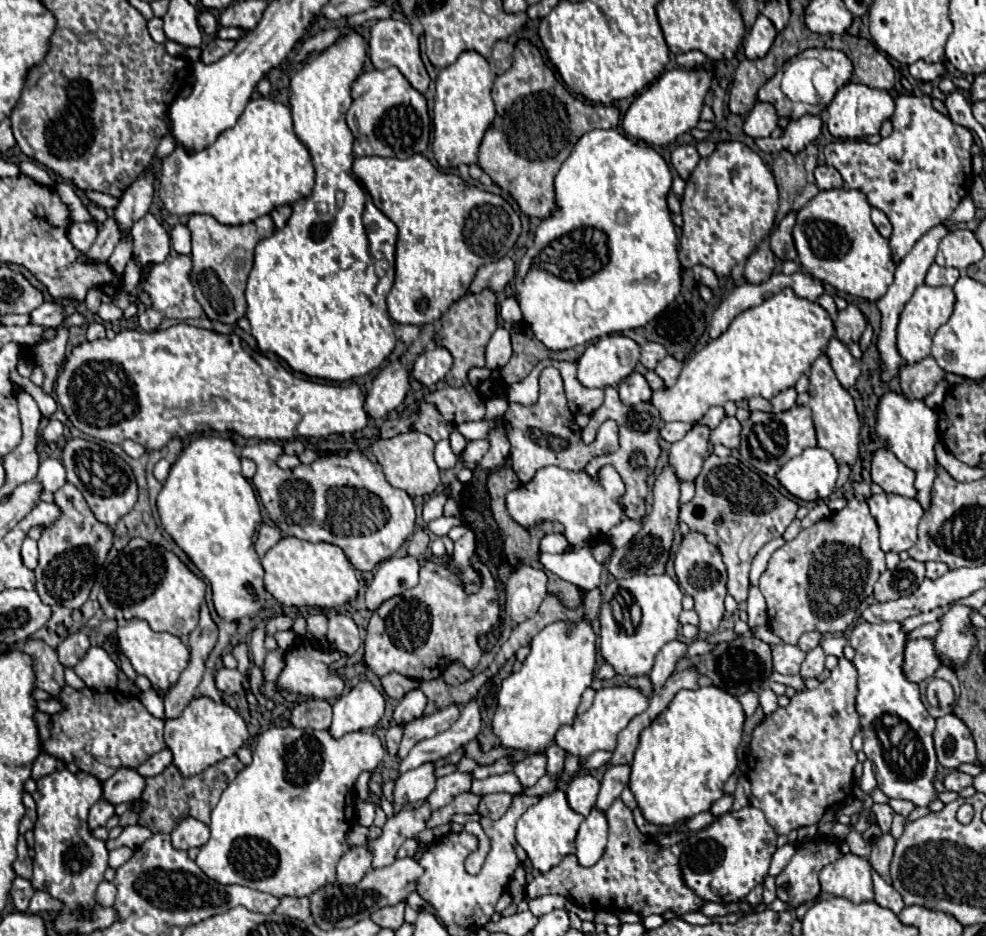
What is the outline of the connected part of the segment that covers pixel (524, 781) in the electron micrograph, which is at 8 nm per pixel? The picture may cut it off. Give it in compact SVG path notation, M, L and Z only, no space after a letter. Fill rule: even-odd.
M532 754L532 756L526 756L524 760L520 760L514 770L512 770L518 778L518 782L528 788L528 786L534 786L544 774L546 774L546 758L544 754Z

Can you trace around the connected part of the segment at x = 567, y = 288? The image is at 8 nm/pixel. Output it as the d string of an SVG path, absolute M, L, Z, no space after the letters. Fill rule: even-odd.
M590 130L586 132L574 146L572 154L564 160L560 172L556 174L556 210L540 222L534 234L534 246L530 246L516 268L516 292L518 302L522 304L522 316L532 328L534 336L550 350L566 350L578 344L586 344L594 338L612 332L624 332L630 328L640 328L648 324L652 318L660 316L668 306L676 300L681 289L682 265L678 260L678 235L676 226L670 220L670 210L666 204L666 194L672 186L672 174L664 158L654 152L650 146L642 142L634 142L628 136L618 134L616 130Z

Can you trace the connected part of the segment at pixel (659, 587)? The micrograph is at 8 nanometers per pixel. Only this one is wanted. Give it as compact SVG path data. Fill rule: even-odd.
M636 574L626 580L612 580L602 592L600 606L600 654L622 676L648 676L658 650L678 636L678 616L682 612L682 592L668 576ZM632 608L640 608L640 618L632 618Z

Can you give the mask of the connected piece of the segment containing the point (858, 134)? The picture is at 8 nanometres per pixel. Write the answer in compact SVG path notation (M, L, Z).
M850 82L834 96L834 100L828 104L826 112L828 112L826 126L828 126L828 132L834 138L860 140L864 136L878 134L882 122L892 118L892 114L894 114L894 100L892 100L892 96L886 90L874 90L874 88L868 88L864 84Z

